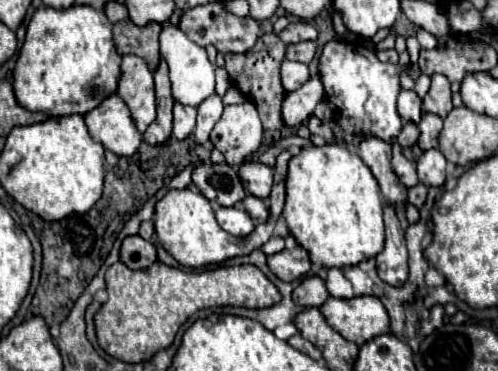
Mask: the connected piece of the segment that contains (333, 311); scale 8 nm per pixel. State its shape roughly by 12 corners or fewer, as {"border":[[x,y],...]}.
{"border":[[373,295],[329,297],[319,309],[357,345],[389,333]]}

